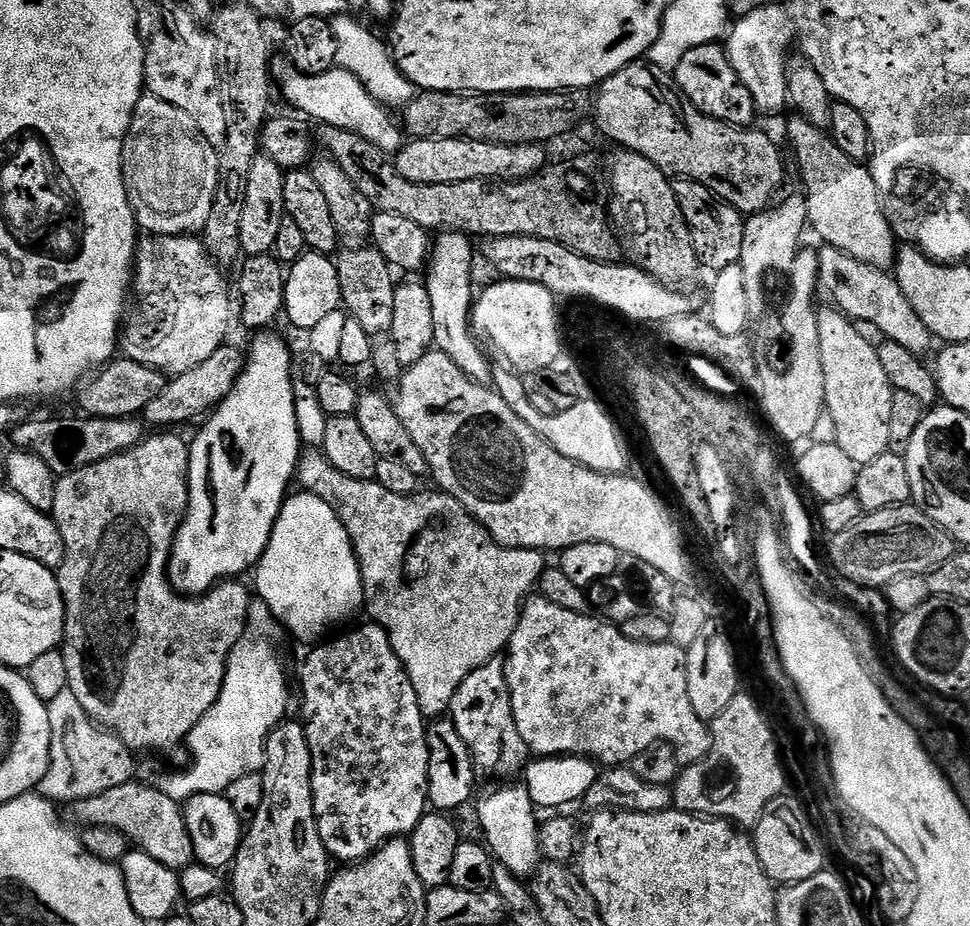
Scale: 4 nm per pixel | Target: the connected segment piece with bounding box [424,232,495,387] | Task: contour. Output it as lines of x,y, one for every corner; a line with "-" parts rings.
463,232
439,233
435,237
434,247
430,253
430,263
426,268
428,280
426,279
424,285
427,293
430,294
430,302
433,307
435,349
447,354
447,357
472,381
491,387
495,383
494,366
488,362
485,354
478,346
477,337
471,327
471,313
474,303
474,292
472,296
472,244
473,241

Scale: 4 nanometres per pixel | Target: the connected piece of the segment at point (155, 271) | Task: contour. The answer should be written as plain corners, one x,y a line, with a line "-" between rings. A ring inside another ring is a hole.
195,235
144,239
136,249
134,311
122,328
122,352
129,360
155,362
165,377
175,378
225,347
228,327
232,320
234,324
234,296
228,293
225,269
212,259
203,239

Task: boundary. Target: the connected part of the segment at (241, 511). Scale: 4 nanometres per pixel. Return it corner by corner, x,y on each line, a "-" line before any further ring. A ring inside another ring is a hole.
260,334
256,341
252,344
252,349
247,349
246,352
246,363
244,365
244,372
238,378
238,382
234,386
234,390
230,392
230,394
217,406
216,409
203,421
204,429
201,430
200,433
196,436
196,441
193,439
191,441
189,450
188,450
188,512
184,516
183,522
180,524
180,528
176,531
176,541
172,543
172,555
168,560
168,576
172,581
173,588
176,589
177,592
186,595
186,596
202,596
205,592
208,592
210,589
215,588
217,584
230,580
233,578
243,577
243,572
247,570
255,569
256,565
259,564
260,559
262,558
262,554
266,550
266,546
270,542
270,538
272,537
272,531
274,530
274,526
276,525
276,519
278,518
278,514
282,510
282,506
284,505
286,497
289,495
290,489
288,489
288,483
293,483
294,477
298,472
298,465
300,463
300,458
302,455
302,443
299,436
299,428
298,428
298,418
295,417
295,383
294,377
292,378
292,359
294,359
294,353
291,349
288,348
288,344
284,339
283,335
276,334
276,336
268,336
272,334

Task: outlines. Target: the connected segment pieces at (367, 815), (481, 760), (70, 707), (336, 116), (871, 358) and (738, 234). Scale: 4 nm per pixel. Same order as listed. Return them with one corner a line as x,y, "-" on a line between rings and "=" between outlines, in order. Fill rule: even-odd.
365,622
361,628
340,636
337,640
325,639
311,649
312,652
304,660
304,669
300,672
300,684
304,687
304,716
302,723
306,730
306,738
310,742
312,755
312,797
314,798
314,814
318,834
322,838
322,846
328,851
333,861
341,860
344,866
355,866
361,860
373,856
383,844
390,840
407,837
418,826
418,822
426,814
428,803
428,775
430,774
430,754
428,753
428,729
426,717
418,706
418,694
414,694
414,686
398,658
394,654
394,646
390,646
390,638
380,624
=
497,658
478,666
478,670
474,670
470,678
458,686
458,694
454,694
452,699
450,718
470,750
477,773
508,776
504,778
516,778
523,773
529,763
530,753
514,722
508,674
503,659
=
72,692
60,693
47,706
52,731
52,761
40,783
39,795
57,805
70,806
76,800
114,790
114,786
133,783
137,757
132,749
90,719
86,710
82,710
82,702
78,702
=
284,58
273,59
271,65
272,79
278,85
279,91
281,88
285,98
298,111
305,112
312,120
317,120
320,126
350,130
366,138
366,142
378,146
378,150
389,154
395,154
404,147
406,132
398,123
397,117
395,120
392,117
395,115
385,105
377,102
370,94
370,90
366,90
366,86
362,86
362,82
358,82
358,78
354,78
354,74
350,74
345,68
337,66
326,74
307,76
293,68
=
821,307
817,314
826,376
826,412
834,418
838,447
856,465
869,464
892,448
890,414
894,389
886,370
882,368
878,348
858,334
853,321
839,308
827,307
=
677,179
672,185
678,206
682,210
684,220
688,223
688,229
692,235
694,242
694,250
699,258
701,265
705,269
719,270
726,266
734,266
739,264
742,258
742,238
744,237
745,213
740,212
734,206
730,206
721,196
716,196
714,190
710,190
706,186
702,186
702,182
694,182
693,180

